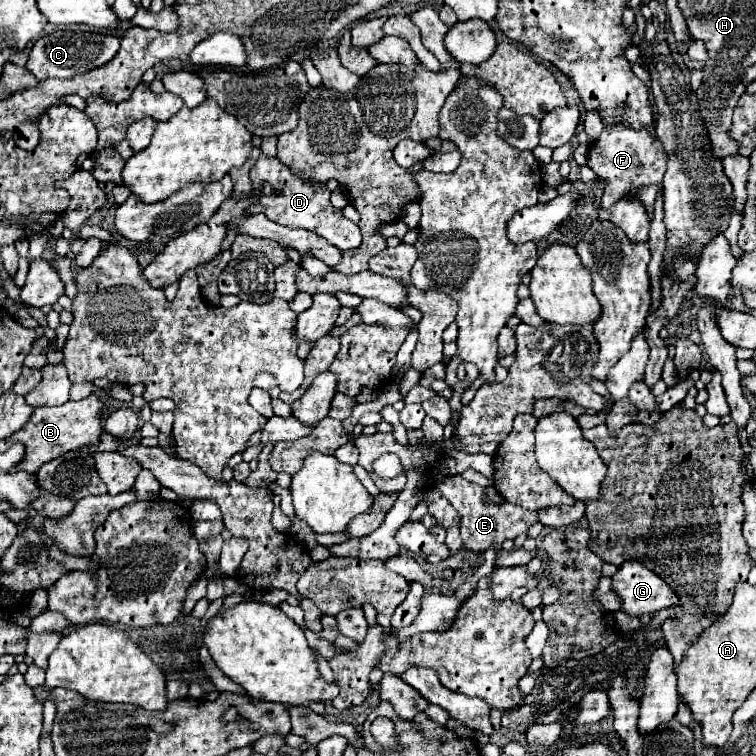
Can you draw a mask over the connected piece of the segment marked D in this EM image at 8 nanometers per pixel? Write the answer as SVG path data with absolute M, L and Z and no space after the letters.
M264 153L254 163L254 167L250 171L250 179L252 179L253 192L256 195L261 193L261 188L266 183L276 189L276 193L258 195L258 203L254 203L250 207L250 215L264 213L270 221L274 221L278 225L308 229L308 231L324 237L330 245L334 245L334 247L338 247L342 251L356 249L362 243L362 233L360 233L358 225L352 223L352 221L348 221L342 215L340 209L332 207L332 203L330 203L330 191L326 189L326 185L308 181L304 177L298 177L296 173L290 171L288 165L282 165L282 161L270 159Z

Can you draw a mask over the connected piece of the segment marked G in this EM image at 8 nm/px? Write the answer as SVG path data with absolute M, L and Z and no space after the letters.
M626 561L612 577L612 589L622 599L622 611L628 615L656 613L680 603L678 595L654 571L638 561Z

